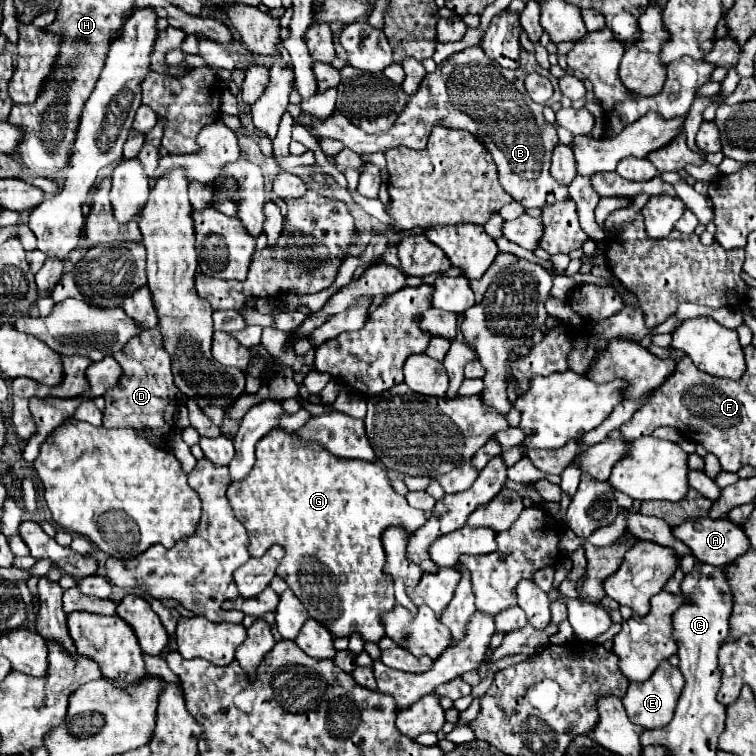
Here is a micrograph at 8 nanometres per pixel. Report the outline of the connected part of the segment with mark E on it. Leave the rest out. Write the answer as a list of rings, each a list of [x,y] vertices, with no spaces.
[[[663,662],[649,680],[641,682],[641,684],[631,684],[625,698],[623,698],[623,706],[627,710],[627,716],[633,724],[639,724],[643,728],[659,728],[659,726],[667,726],[667,722],[673,718],[675,706],[677,706],[677,698],[683,690],[685,678],[681,674],[681,670],[677,666],[671,666],[669,662]]]

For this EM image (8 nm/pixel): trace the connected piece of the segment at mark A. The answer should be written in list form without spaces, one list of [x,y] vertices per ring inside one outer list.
[[[691,518],[671,530],[689,546],[699,562],[713,566],[727,566],[749,548],[749,538],[743,528],[723,518]]]

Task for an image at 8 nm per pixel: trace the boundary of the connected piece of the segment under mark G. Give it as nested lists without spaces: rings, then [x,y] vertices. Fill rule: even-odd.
[[[277,426],[277,430],[271,430],[269,434],[265,434],[265,438],[261,438],[261,442],[257,442],[257,462],[255,462],[253,470],[241,482],[229,484],[227,498],[233,506],[237,520],[241,520],[241,524],[247,528],[247,534],[251,540],[251,544],[249,544],[251,556],[257,556],[257,558],[263,556],[271,544],[281,544],[285,548],[285,556],[281,560],[281,566],[277,568],[277,574],[289,584],[293,594],[303,602],[303,606],[307,608],[311,618],[315,618],[317,622],[327,626],[333,636],[351,636],[353,632],[359,632],[367,642],[379,642],[385,636],[385,630],[381,624],[381,614],[395,606],[395,596],[393,596],[393,578],[389,578],[389,574],[383,572],[385,552],[383,552],[383,544],[381,544],[381,532],[387,526],[395,526],[395,524],[411,528],[411,532],[413,532],[425,524],[425,514],[423,514],[423,510],[411,508],[407,504],[405,496],[401,496],[393,490],[391,480],[385,472],[385,466],[381,466],[381,462],[357,462],[357,460],[349,460],[349,458],[333,458],[333,454],[329,454],[323,446],[317,446],[317,442],[301,442],[297,432],[285,432],[283,428]]]

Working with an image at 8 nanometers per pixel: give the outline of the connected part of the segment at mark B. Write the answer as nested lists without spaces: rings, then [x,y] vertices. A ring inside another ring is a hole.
[[[521,48],[519,54],[519,66],[517,70],[505,70],[495,64],[463,64],[467,62],[463,56],[465,52],[457,52],[453,58],[449,58],[443,66],[437,66],[433,74],[425,74],[421,80],[421,86],[417,94],[413,94],[405,106],[405,110],[399,114],[397,122],[391,130],[379,132],[377,138],[373,134],[365,134],[357,126],[349,122],[341,112],[333,112],[327,120],[319,122],[311,116],[301,114],[297,118],[299,124],[311,124],[315,128],[315,134],[319,138],[337,138],[347,148],[351,148],[357,154],[373,154],[383,152],[387,148],[395,146],[407,146],[407,148],[425,148],[429,132],[435,124],[447,126],[447,128],[461,128],[477,136],[485,148],[491,152],[497,170],[499,170],[499,182],[525,208],[541,208],[545,204],[553,204],[557,200],[567,200],[569,192],[565,184],[559,184],[549,174],[551,164],[551,152],[553,146],[559,142],[555,126],[547,124],[543,118],[543,104],[537,104],[529,98],[525,90],[525,76],[531,72],[537,72],[541,76],[547,76],[555,80],[549,70],[543,70],[535,56]]]

